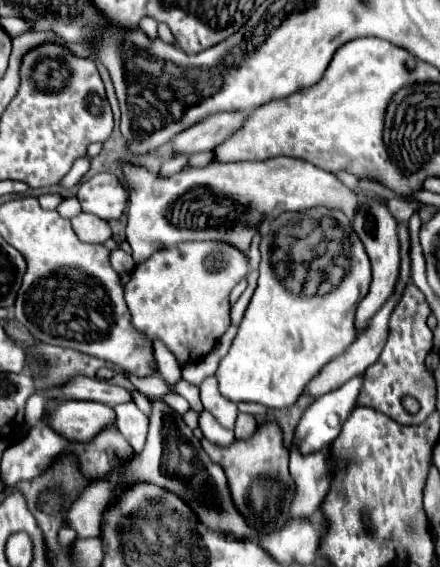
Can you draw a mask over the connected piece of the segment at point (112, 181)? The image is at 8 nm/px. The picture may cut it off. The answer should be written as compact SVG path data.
M102 172L80 186L78 200L84 212L96 214L102 220L114 220L124 212L128 192L116 176Z

